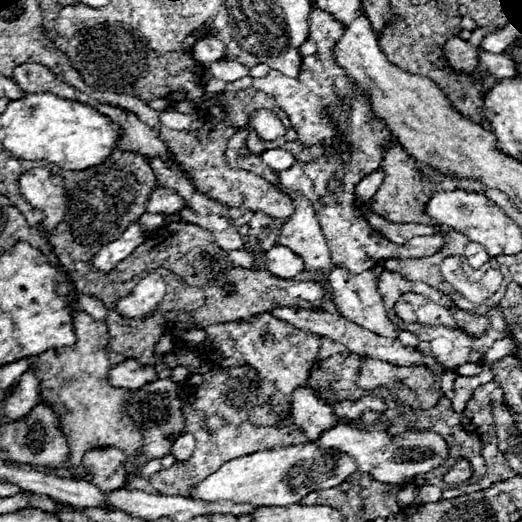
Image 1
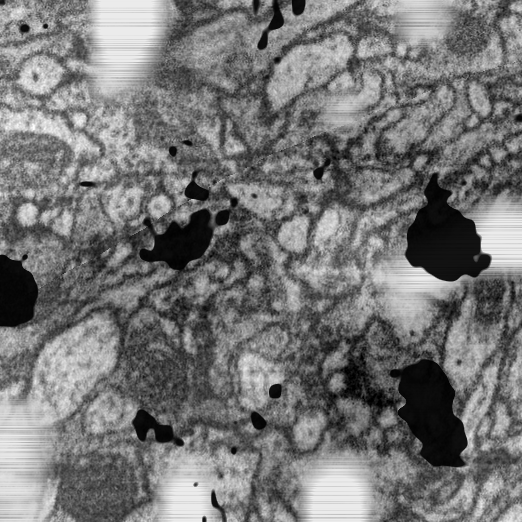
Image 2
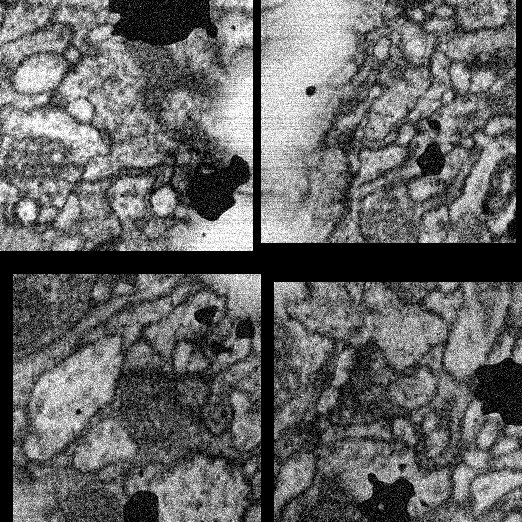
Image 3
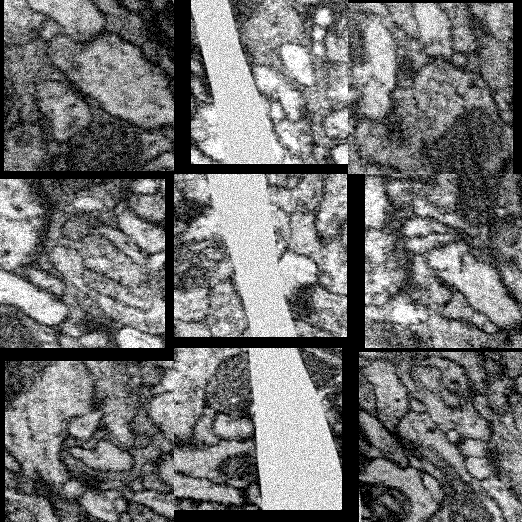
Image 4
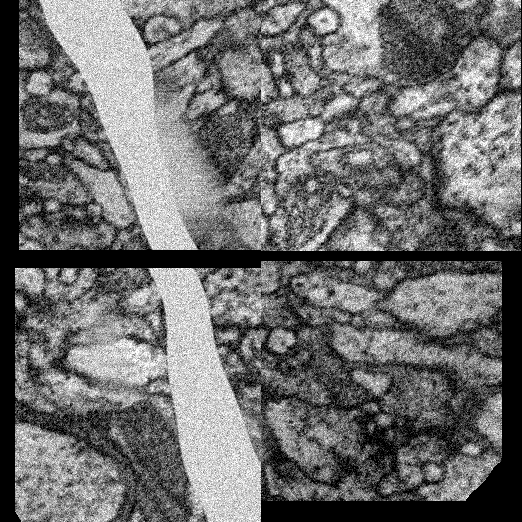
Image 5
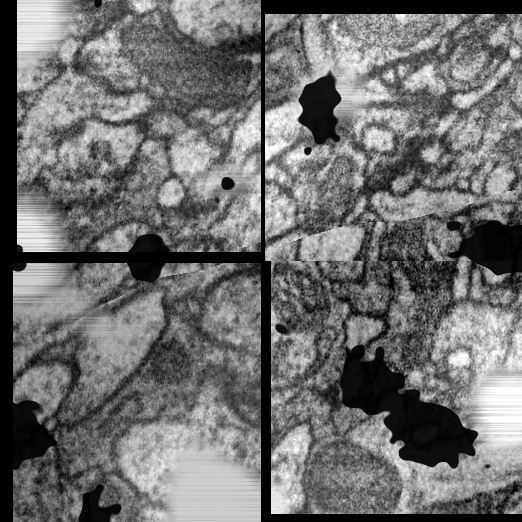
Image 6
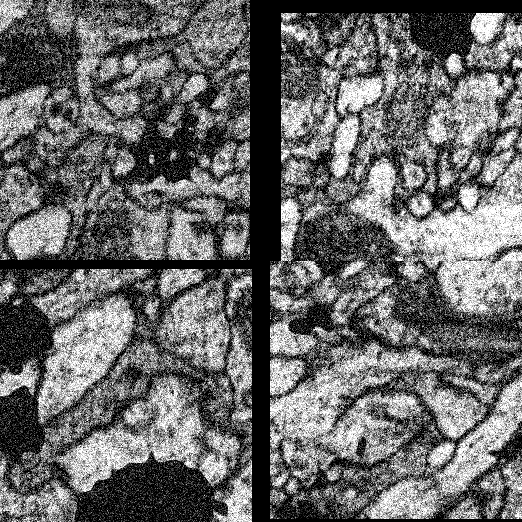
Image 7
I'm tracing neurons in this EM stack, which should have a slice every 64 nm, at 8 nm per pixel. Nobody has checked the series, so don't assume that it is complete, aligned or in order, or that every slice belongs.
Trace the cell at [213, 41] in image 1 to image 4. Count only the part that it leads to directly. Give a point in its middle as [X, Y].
[323, 16]

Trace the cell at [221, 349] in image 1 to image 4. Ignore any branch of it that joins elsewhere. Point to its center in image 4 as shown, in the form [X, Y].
[176, 391]

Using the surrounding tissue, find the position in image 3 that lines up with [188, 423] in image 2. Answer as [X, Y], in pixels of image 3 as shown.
[180, 457]

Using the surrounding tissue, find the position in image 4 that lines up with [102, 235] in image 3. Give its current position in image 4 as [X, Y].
[309, 98]

